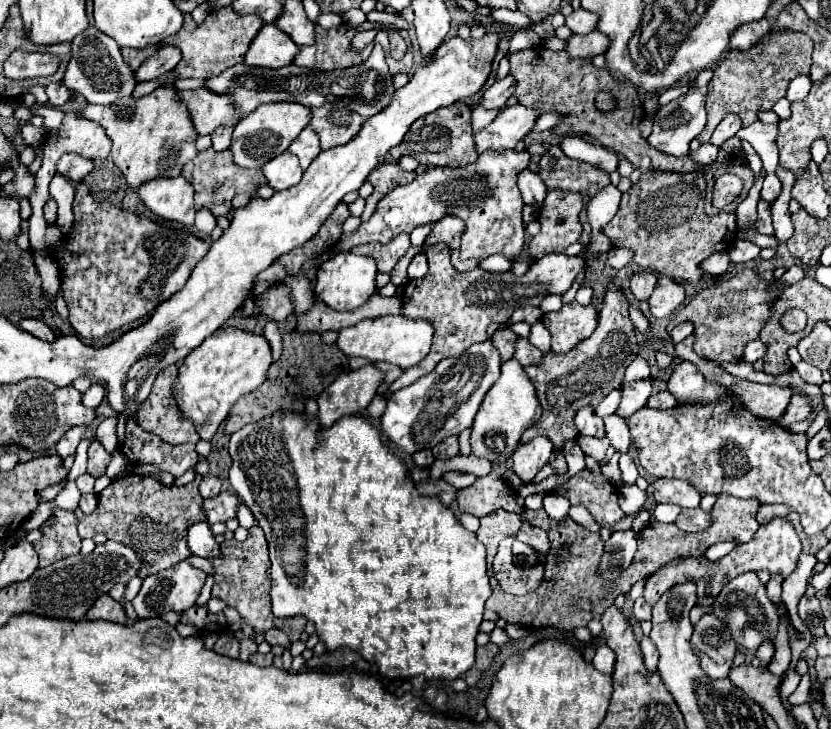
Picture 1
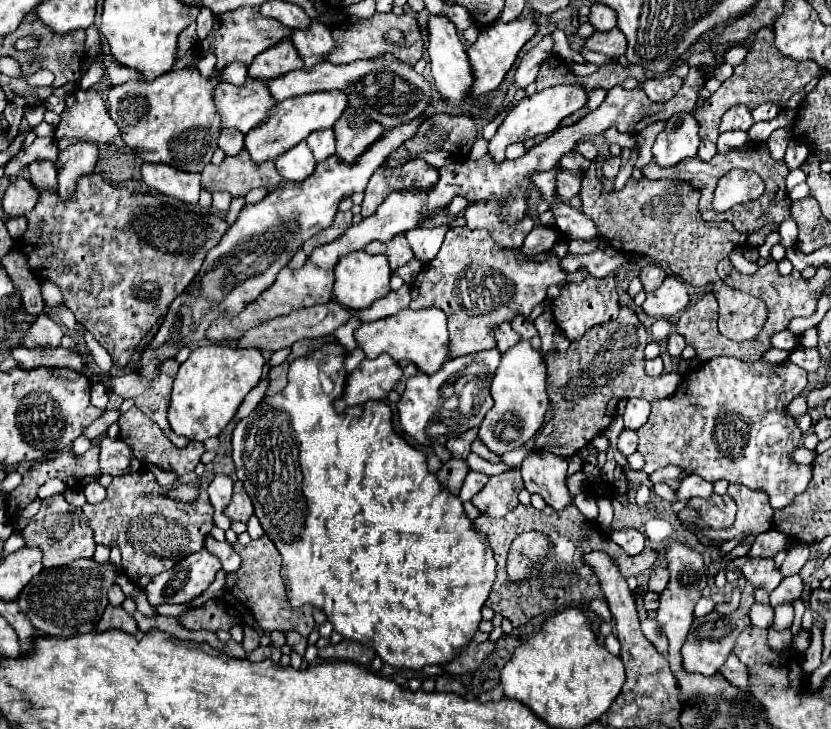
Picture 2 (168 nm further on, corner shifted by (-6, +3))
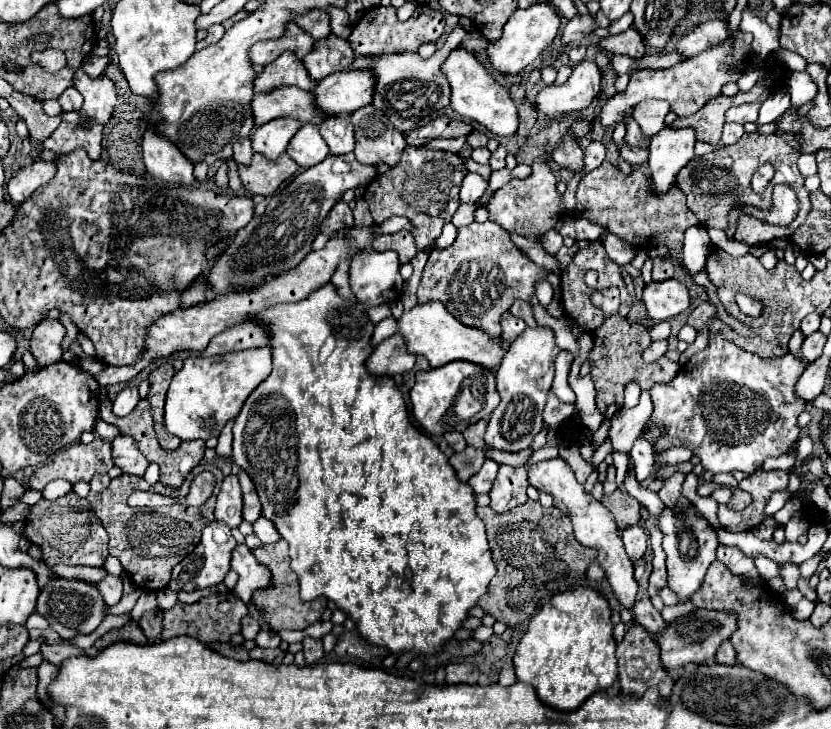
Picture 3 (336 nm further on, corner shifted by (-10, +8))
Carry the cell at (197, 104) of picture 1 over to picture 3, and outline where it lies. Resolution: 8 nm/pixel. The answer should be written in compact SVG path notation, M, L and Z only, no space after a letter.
M280 86L270 92L254 94L252 98L254 126L262 126L274 118L298 118L300 122L320 124L326 116L314 108L310 92L300 90L298 86Z

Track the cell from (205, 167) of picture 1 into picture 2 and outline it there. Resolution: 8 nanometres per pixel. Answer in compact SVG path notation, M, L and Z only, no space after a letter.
M246 151L238 157L226 157L222 165L208 163L202 171L202 187L210 193L228 191L232 195L246 195L250 189L264 187L274 191L282 185L282 175L276 171L274 161L256 165Z

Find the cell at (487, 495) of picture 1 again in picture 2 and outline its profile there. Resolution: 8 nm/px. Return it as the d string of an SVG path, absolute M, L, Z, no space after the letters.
M518 469L490 477L488 485L472 499L480 513L490 517L502 517L518 505L518 493L524 489Z

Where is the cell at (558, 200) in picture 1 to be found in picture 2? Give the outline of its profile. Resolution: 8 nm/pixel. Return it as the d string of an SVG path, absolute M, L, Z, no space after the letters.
M558 173L556 177L556 193L562 197L562 199L570 199L570 197L576 197L580 193L580 181L582 177L580 175L574 175L574 173Z

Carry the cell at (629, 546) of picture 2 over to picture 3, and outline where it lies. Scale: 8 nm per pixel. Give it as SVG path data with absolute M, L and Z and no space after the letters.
M634 524L622 530L622 542L632 560L638 560L644 556L646 546L648 546L648 536L642 524Z

